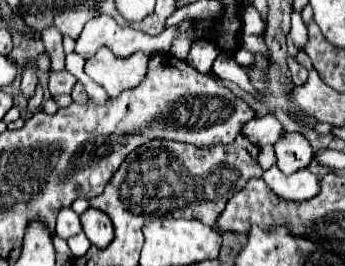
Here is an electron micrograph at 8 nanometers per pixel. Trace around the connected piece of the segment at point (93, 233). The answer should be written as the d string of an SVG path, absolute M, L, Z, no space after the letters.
M87 208L81 214L81 224L83 224L83 232L87 234L89 242L97 248L107 248L113 242L113 222L111 218L97 208Z

